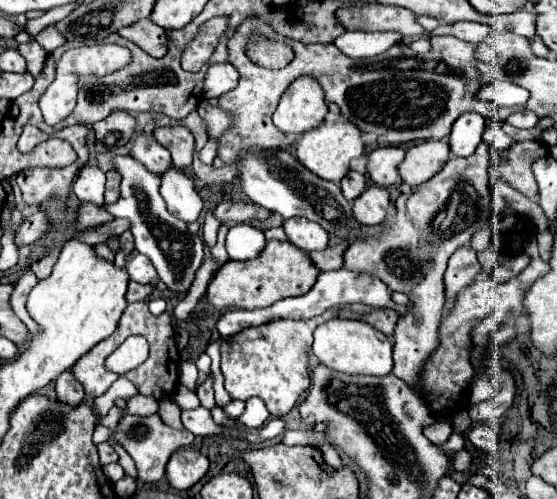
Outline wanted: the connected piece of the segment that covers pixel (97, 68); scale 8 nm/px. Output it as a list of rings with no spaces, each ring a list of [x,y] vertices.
[[[96,44],[93,46],[82,46],[74,49],[69,49],[63,53],[61,61],[57,63],[57,77],[55,81],[47,87],[47,91],[43,93],[39,105],[41,105],[41,113],[43,113],[43,119],[47,125],[57,125],[59,121],[63,121],[73,109],[75,109],[75,103],[77,103],[77,81],[83,77],[83,75],[93,75],[93,77],[105,77],[121,67],[125,67],[127,63],[131,61],[131,55],[125,47],[119,47],[116,44]]]

